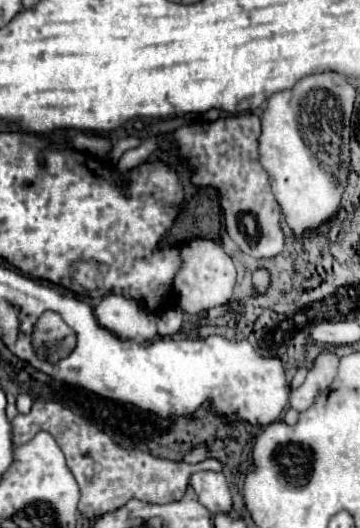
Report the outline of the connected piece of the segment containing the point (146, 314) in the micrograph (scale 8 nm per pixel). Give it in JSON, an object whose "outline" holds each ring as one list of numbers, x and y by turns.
{"outline":[[105,294,95,308,95,316,101,326,107,326,111,332,119,334,119,338,149,342,157,336,155,314,145,310,137,300,121,294]]}

